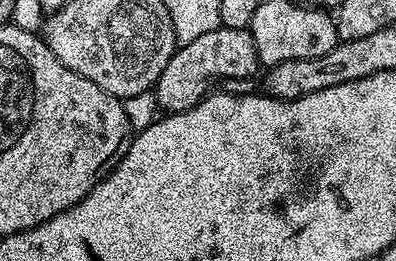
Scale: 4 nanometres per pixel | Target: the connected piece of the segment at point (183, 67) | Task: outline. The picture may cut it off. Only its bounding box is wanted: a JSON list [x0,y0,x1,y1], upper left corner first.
[152,25,260,114]

